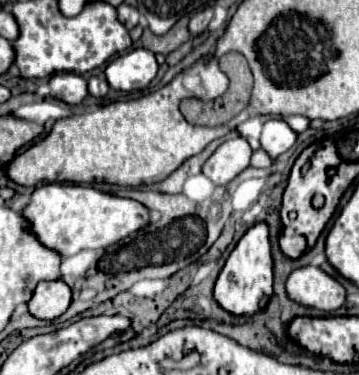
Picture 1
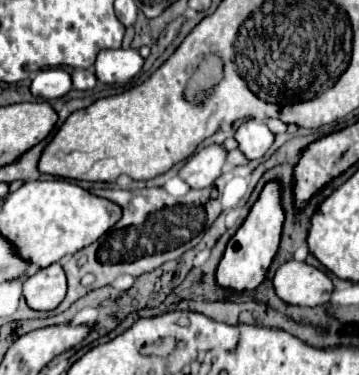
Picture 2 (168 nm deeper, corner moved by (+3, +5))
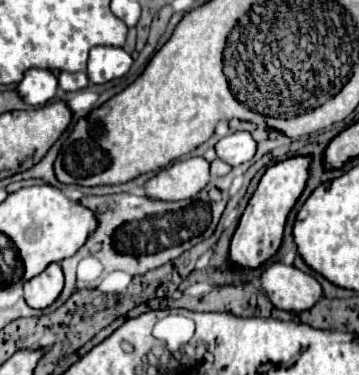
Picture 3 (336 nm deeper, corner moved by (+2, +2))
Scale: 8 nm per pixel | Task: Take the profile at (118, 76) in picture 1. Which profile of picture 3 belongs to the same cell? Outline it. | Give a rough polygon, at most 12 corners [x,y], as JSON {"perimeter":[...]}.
{"perimeter":[[120,47],[90,51],[88,79],[108,83],[128,73],[132,57]]}

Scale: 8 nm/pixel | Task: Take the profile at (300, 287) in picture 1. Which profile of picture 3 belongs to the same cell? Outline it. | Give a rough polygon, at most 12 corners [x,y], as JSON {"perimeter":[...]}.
{"perimeter":[[272,263],[260,281],[284,311],[308,311],[322,285],[294,265]]}

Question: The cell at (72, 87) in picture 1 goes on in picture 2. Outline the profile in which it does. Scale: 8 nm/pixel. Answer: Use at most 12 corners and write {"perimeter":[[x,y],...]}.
{"perimeter":[[63,68],[39,70],[31,80],[35,98],[53,100],[71,90]]}

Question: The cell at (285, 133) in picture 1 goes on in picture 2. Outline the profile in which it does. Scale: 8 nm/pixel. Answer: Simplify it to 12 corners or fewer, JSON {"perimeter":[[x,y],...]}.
{"perimeter":[[259,120],[243,122],[235,136],[247,160],[259,160],[273,132]]}

